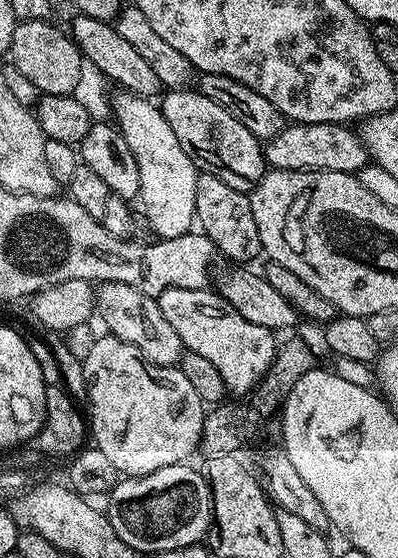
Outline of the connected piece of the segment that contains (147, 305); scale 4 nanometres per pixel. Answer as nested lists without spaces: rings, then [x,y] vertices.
[[[103,283],[95,291],[95,311],[105,322],[104,330],[119,341],[127,341],[127,345],[135,345],[146,361],[157,367],[176,367],[183,354],[181,339],[175,333],[174,326],[163,317],[163,309],[159,309],[156,298],[147,293],[139,293],[129,285],[122,283]]]

